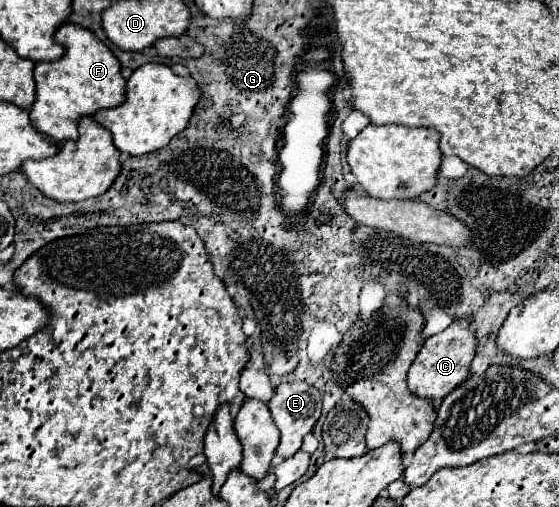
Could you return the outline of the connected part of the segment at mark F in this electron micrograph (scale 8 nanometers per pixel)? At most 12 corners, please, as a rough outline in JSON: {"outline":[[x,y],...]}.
{"outline":[[65,23],[59,61],[35,65],[35,129],[77,141],[77,123],[125,101],[119,59]]}

